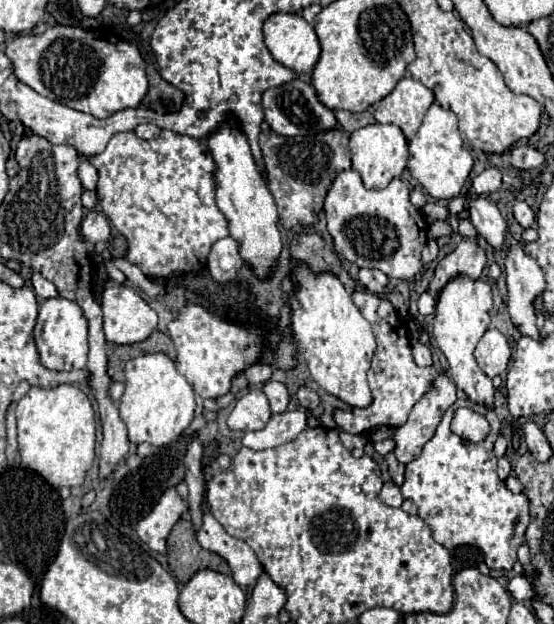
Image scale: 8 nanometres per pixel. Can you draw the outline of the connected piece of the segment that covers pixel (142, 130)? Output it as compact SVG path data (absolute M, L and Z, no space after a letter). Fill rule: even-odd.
M139 124L133 132L135 132L139 138L143 138L143 140L151 140L151 138L157 138L157 136L159 136L161 128L157 128L155 124Z

